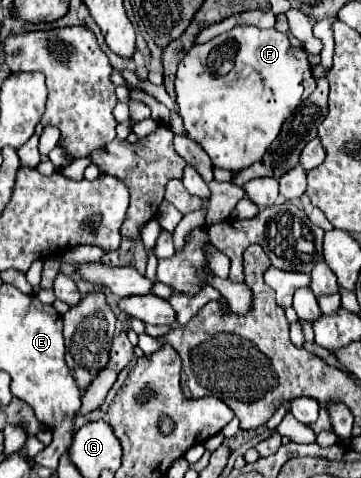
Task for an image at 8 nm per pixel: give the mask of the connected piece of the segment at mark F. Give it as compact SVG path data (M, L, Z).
M237 25L233 27L231 31L203 43L203 45L195 45L185 57L183 61L179 63L179 69L177 69L177 77L175 77L175 95L177 95L177 103L179 103L179 109L181 109L181 117L185 121L185 129L187 129L187 137L189 139L195 139L203 151L211 157L213 165L215 167L221 167L221 169L229 169L229 171L241 171L245 167L251 167L251 163L259 161L267 147L275 141L275 137L279 135L281 131L281 125L283 121L295 111L295 107L299 103L303 103L311 93L315 91L315 77L311 73L311 67L309 67L309 61L307 61L307 55L303 49L295 49L291 47L289 43L289 37L285 33L279 33L277 29L259 29L259 27L251 27L251 25Z

